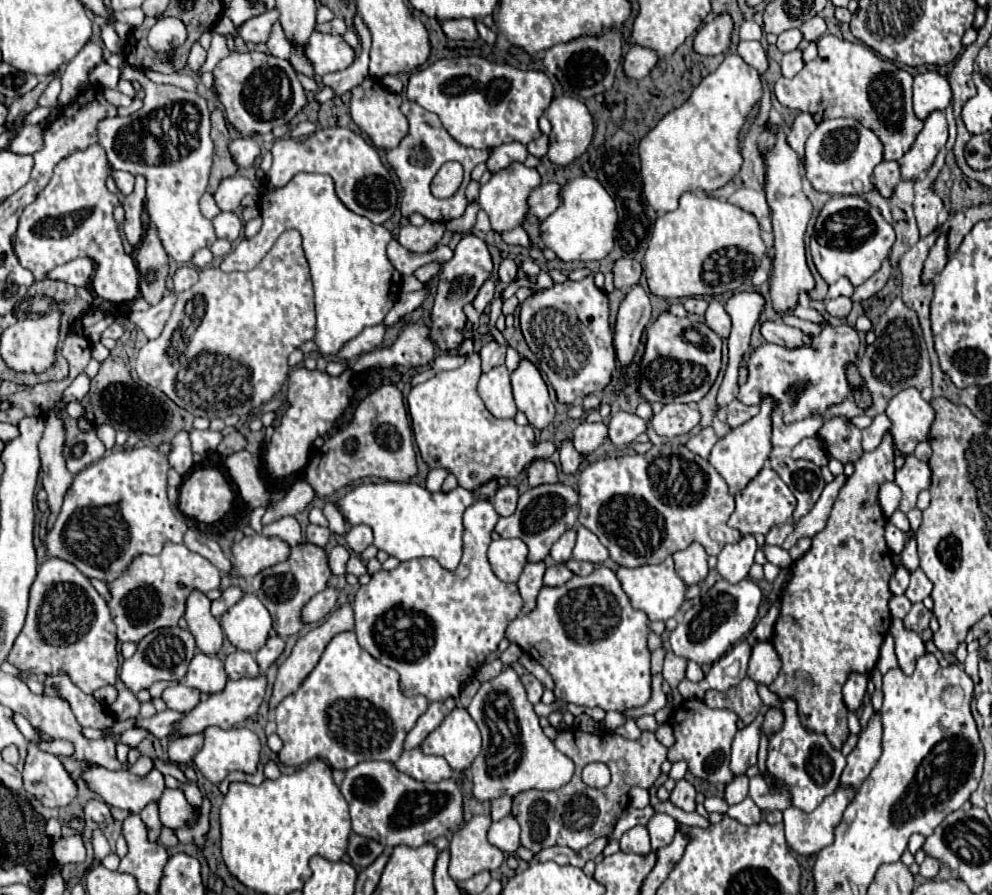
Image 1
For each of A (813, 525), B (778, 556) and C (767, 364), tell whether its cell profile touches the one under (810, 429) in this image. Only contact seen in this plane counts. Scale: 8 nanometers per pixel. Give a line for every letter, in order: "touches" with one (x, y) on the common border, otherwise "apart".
A: apart
B: apart
C: touches (793, 421)

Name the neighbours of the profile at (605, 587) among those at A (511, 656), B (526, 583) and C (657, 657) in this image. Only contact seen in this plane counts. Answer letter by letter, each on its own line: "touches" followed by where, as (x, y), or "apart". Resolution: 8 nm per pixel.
A: touches (519, 646)
B: touches (536, 603)
C: touches (649, 663)

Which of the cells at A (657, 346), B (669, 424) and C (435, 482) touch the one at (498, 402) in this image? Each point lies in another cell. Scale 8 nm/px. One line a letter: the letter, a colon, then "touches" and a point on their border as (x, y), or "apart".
A: apart
B: apart
C: apart

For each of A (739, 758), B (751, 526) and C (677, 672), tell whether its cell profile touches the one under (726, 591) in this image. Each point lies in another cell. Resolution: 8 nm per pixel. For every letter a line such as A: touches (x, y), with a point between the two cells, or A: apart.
A: apart
B: apart
C: touches (677, 655)

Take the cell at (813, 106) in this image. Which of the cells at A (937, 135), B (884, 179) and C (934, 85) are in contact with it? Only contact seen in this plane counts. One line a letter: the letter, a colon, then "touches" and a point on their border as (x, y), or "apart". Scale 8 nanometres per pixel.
A: touches (913, 141)
B: touches (890, 159)
C: touches (912, 104)

